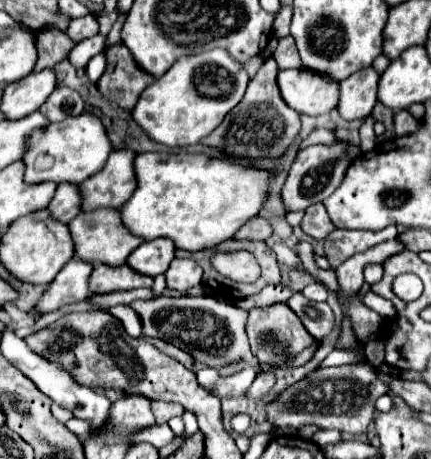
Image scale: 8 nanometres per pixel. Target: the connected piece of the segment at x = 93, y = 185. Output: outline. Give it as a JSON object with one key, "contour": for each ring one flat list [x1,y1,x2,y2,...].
{"contour":[[114,149,110,153,106,167,80,185,82,195,84,195,82,211,94,211,98,207,120,209,132,197,132,193,136,189,136,175,134,175,134,159,136,159,136,155,138,153,132,151,132,149]]}

